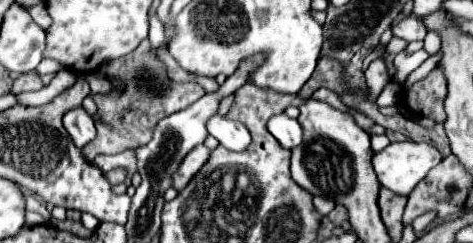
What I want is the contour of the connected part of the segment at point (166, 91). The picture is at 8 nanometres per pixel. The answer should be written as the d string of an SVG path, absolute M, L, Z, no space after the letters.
M141 41L139 47L125 57L103 63L101 69L109 73L109 79L119 77L125 83L125 91L117 93L113 89L111 95L95 95L93 93L91 99L95 101L103 123L97 123L97 137L89 145L83 147L83 157L87 161L93 161L101 153L115 155L115 153L121 153L125 149L149 143L153 137L155 125L163 117L193 105L197 99L201 99L205 95L205 91L197 83L169 81L165 65L149 53L149 41Z

